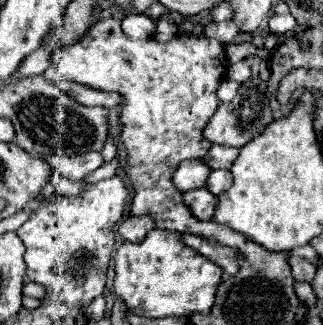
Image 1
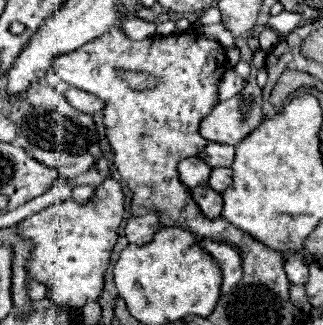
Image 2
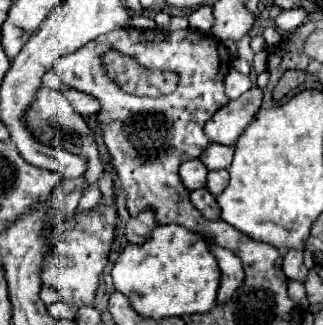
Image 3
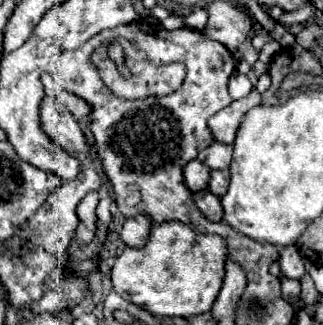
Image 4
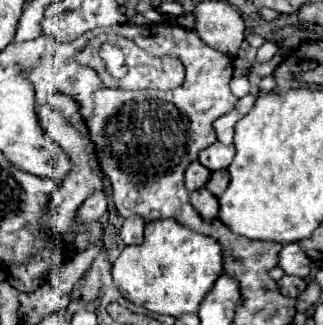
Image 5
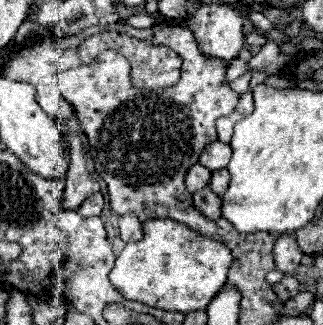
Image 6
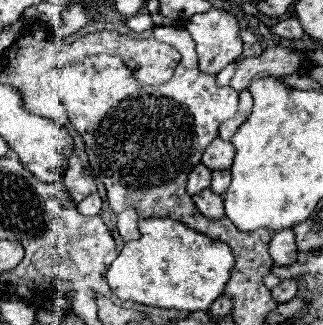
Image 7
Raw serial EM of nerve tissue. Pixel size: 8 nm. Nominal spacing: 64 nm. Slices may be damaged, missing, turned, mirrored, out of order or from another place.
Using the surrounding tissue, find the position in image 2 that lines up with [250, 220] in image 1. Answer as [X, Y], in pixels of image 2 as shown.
[251, 218]

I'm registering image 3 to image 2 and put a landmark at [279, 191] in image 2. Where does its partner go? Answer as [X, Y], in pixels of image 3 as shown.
[277, 192]

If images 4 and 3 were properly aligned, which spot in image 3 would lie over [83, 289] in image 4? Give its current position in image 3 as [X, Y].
[84, 287]

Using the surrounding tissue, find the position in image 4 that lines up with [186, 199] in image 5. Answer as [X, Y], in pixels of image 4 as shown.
[190, 201]

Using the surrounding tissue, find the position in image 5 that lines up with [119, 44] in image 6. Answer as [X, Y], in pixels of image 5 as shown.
[114, 44]

